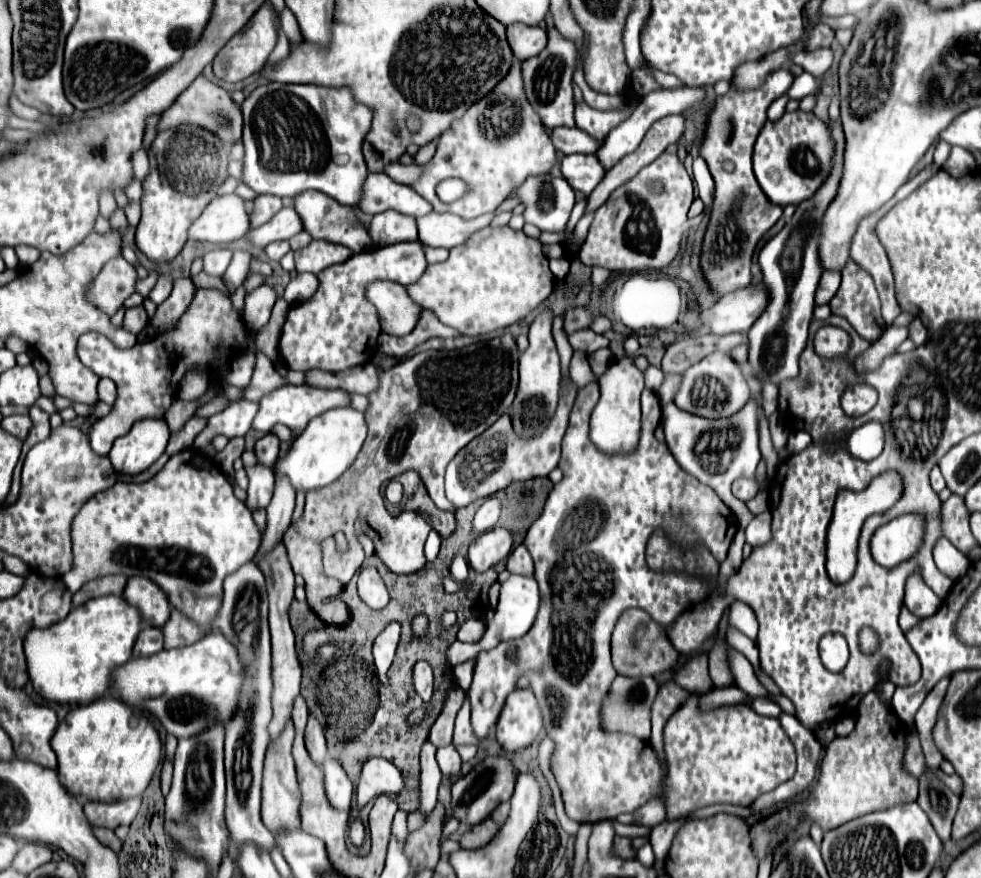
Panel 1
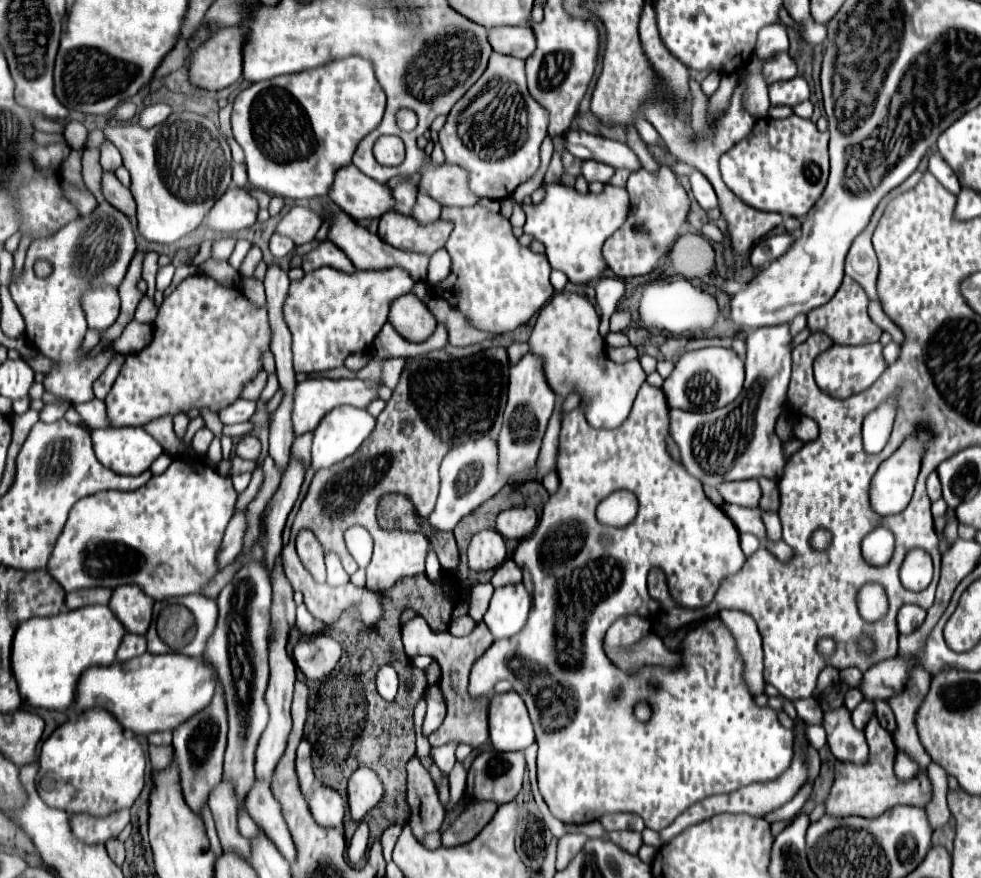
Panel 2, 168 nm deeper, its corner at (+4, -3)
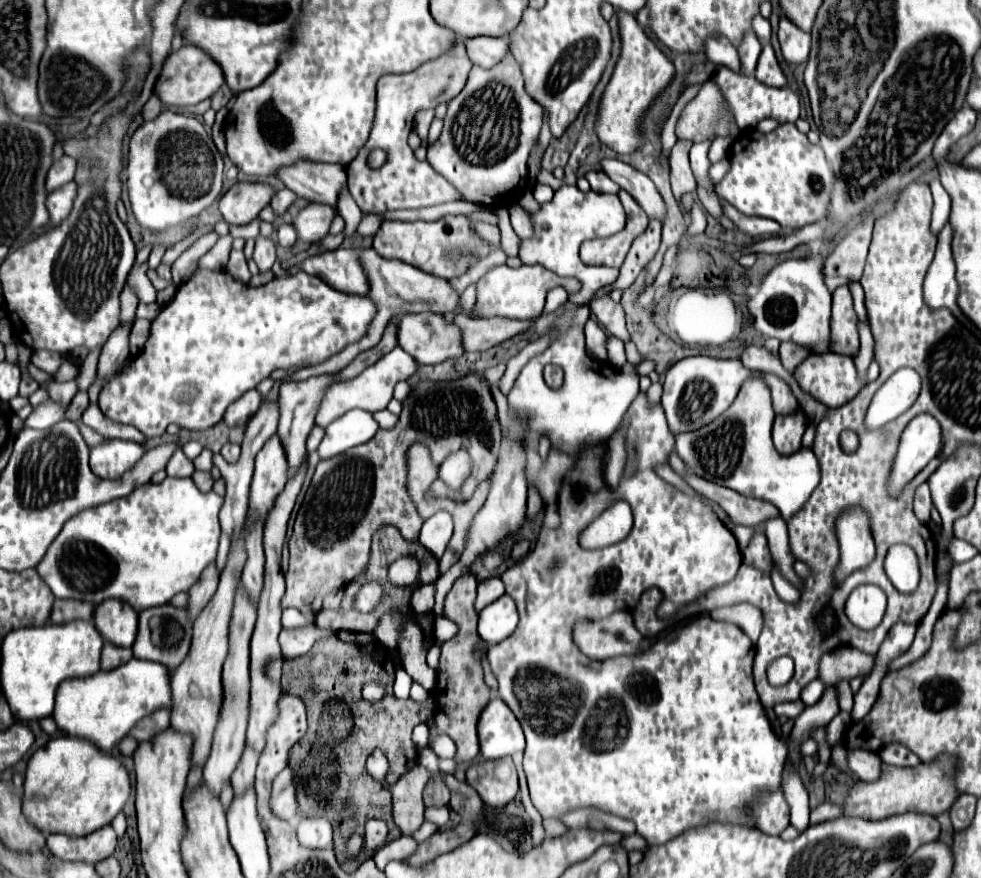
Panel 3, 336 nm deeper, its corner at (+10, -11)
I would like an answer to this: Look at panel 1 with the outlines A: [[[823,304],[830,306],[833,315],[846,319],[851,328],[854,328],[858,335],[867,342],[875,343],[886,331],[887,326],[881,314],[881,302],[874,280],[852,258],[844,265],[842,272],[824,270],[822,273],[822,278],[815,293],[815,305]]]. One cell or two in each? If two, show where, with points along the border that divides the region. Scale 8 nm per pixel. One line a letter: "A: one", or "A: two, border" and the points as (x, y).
A: two, border (841, 272), (839, 285), (827, 303)

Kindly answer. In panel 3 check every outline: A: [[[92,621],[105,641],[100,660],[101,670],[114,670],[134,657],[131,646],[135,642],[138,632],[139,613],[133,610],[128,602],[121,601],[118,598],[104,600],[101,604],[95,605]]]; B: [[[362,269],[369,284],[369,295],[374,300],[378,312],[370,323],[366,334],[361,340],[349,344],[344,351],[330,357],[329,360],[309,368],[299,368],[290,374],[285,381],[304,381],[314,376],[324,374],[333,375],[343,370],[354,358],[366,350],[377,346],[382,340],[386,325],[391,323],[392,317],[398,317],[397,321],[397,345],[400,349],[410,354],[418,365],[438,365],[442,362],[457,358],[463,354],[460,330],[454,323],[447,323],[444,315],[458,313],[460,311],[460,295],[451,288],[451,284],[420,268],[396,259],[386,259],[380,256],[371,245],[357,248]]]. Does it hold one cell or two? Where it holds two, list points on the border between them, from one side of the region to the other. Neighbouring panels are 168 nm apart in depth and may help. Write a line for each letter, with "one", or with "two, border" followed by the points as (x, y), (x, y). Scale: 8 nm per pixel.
A: two, border (105, 641), (108, 640), (117, 645), (130, 648)
B: two, border (443, 315), (433, 311), (422, 311), (404, 313), (398, 318)

